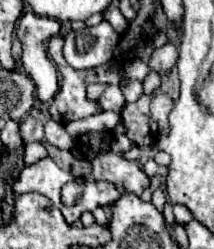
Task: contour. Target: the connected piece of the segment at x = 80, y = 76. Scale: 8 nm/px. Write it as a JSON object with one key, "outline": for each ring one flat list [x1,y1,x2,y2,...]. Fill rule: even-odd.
{"outline":[[52,36,50,42,48,42,48,54,50,54,52,60,56,62,58,74,60,74,60,90,58,90,58,94,54,96,48,112,50,112,52,120,56,120,56,122,60,122,60,124,72,122,72,120,80,120,80,118,86,118,86,116,92,116,92,114,100,112,98,102,90,102,90,100,86,98,86,86,88,86,88,84,94,84,94,82,106,84,106,80,122,80,122,78,124,78,122,70,116,70,116,68,114,68,114,62,106,62,106,64,102,64,102,66,98,66,98,68,92,68,92,70,74,70,72,66,66,64,66,60,64,60,64,56,62,56,62,46,64,46,64,38,62,38,62,36]]}

